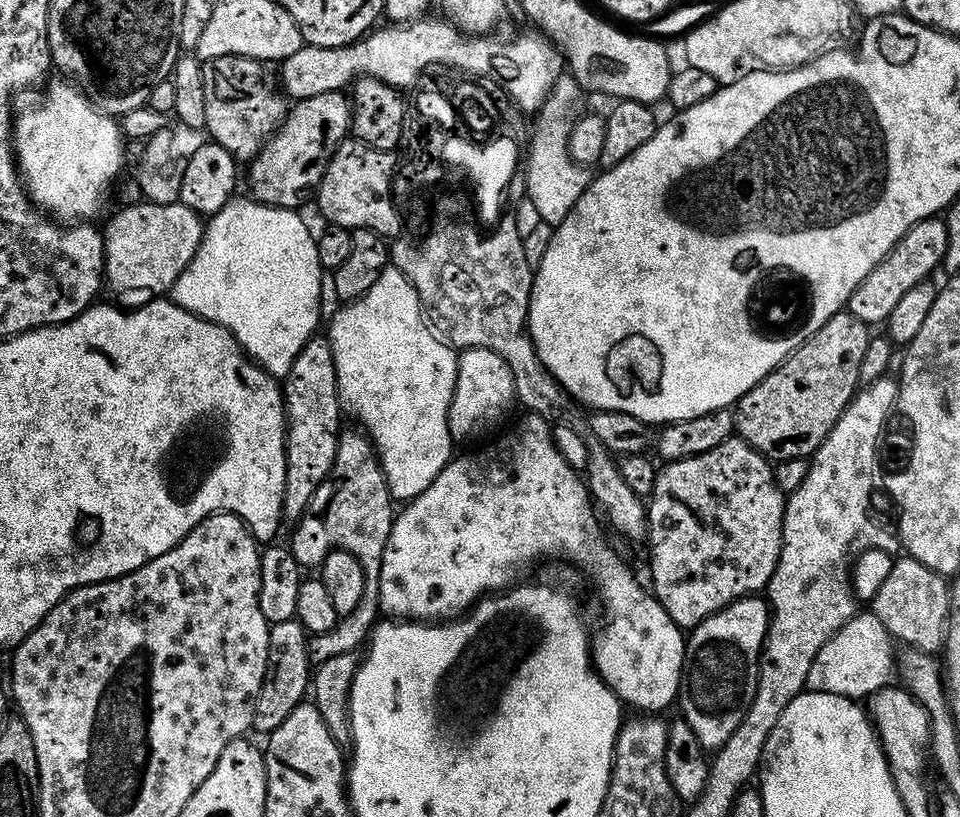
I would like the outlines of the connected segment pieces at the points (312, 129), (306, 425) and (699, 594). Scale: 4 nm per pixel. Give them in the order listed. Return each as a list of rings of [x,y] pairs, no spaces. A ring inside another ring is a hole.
[[[341,92],[322,94],[318,98],[303,101],[297,107],[300,109],[297,112],[295,109],[289,115],[279,132],[267,143],[267,148],[276,148],[273,156],[268,156],[268,160],[264,160],[264,164],[253,161],[253,164],[260,168],[260,172],[250,172],[250,176],[273,176],[276,179],[264,180],[264,184],[260,184],[260,188],[250,188],[257,201],[275,208],[296,210],[298,200],[290,194],[290,188],[286,188],[286,184],[282,182],[286,182],[288,170],[292,170],[292,176],[296,176],[296,180],[292,180],[292,188],[296,188],[296,192],[304,192],[304,188],[308,188],[308,184],[312,184],[312,180],[316,180],[316,176],[325,176],[325,173],[329,171],[332,151],[347,138],[348,131],[351,133],[354,128],[354,115],[352,116],[354,108],[350,102],[348,105],[345,98],[346,96]]]
[[[313,338],[308,341],[282,384],[284,406],[288,414],[286,516],[287,519],[292,519],[292,522],[299,521],[305,515],[306,509],[317,499],[318,493],[333,475],[336,451],[340,448],[342,435],[342,405],[334,354],[331,343],[327,339],[320,339]]]
[[[739,438],[727,440],[722,446],[710,450],[701,456],[692,456],[689,460],[677,460],[669,463],[668,468],[659,473],[656,478],[656,489],[647,509],[648,527],[650,529],[650,543],[652,542],[652,576],[656,579],[654,595],[661,606],[670,614],[670,618],[682,630],[695,630],[704,620],[717,616],[725,608],[745,598],[755,597],[769,587],[774,578],[776,567],[779,565],[780,555],[783,554],[784,526],[786,523],[786,494],[776,483],[776,473],[773,465],[756,449],[751,448],[746,441]]]

